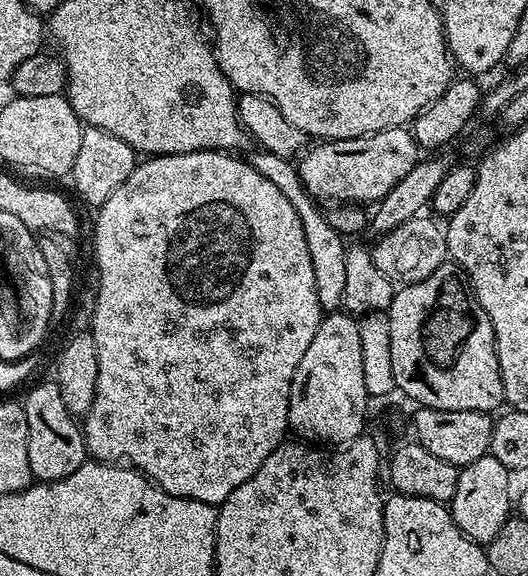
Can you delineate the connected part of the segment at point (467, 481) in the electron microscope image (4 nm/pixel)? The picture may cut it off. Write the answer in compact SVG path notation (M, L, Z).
M490 454L477 458L477 462L469 462L464 468L459 469L457 491L449 501L451 517L455 525L476 544L487 545L512 515L511 479L512 473Z

